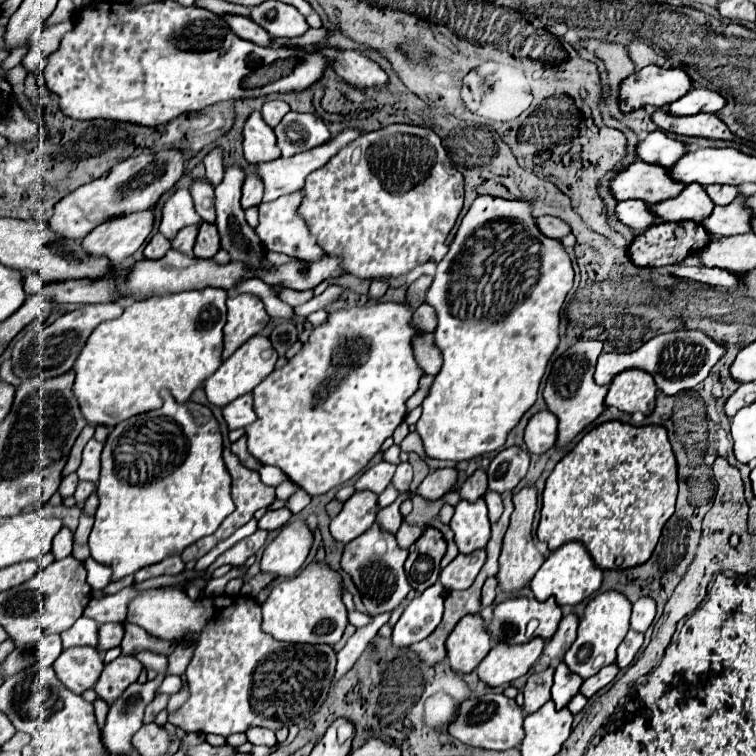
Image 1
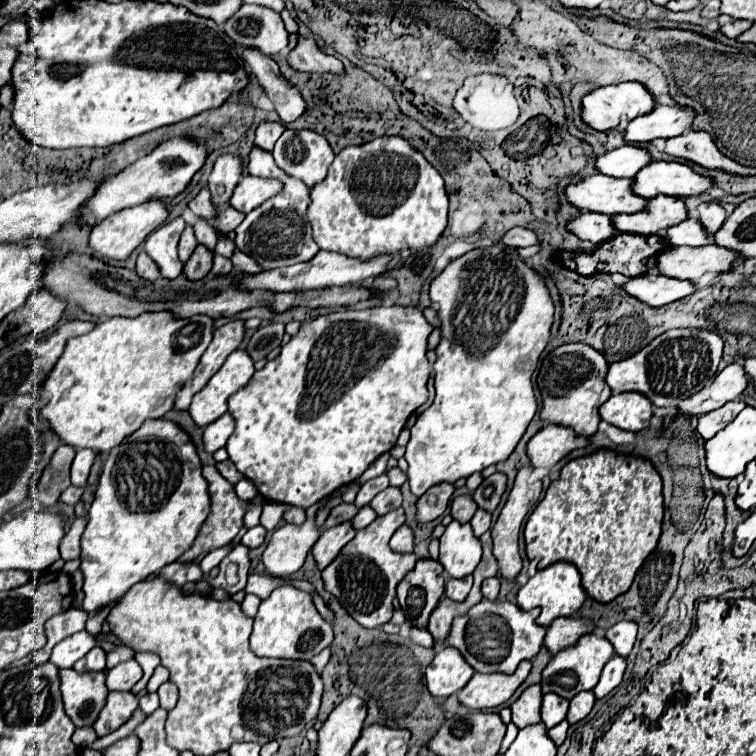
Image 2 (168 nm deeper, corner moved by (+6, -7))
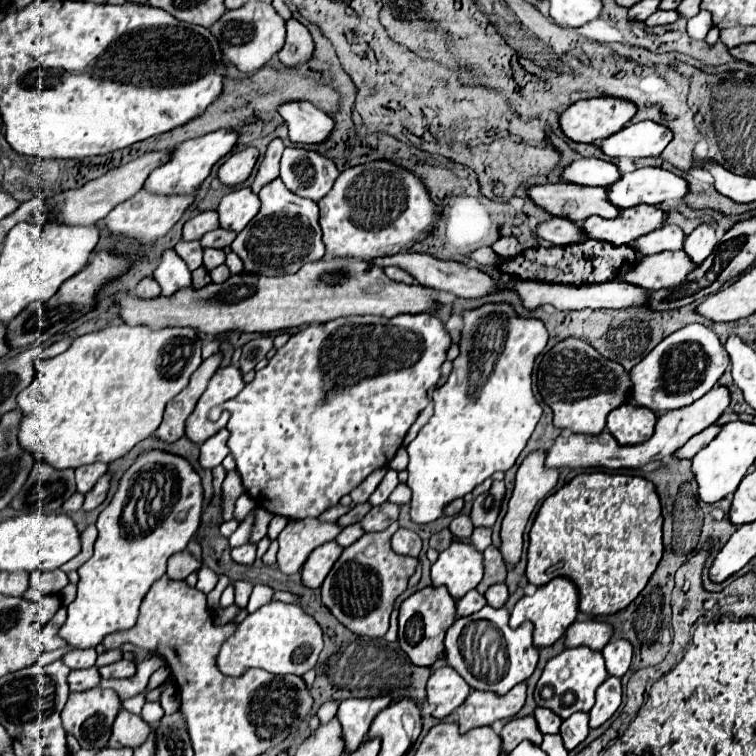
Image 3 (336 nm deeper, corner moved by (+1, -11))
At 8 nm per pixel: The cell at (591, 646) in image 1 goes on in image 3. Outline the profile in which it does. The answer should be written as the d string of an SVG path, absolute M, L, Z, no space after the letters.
M589 647L565 649L547 661L535 689L535 701L541 707L549 707L557 711L563 719L567 719L575 711L591 711L595 703L595 691L607 679L607 675L609 673L605 667L605 659L599 651L593 651Z

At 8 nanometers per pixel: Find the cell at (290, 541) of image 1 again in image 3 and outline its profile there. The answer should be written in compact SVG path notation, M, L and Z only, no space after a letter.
M297 519L289 521L287 527L279 533L279 553L277 565L285 575L299 573L305 559L329 539L335 539L341 533L337 523L321 523L317 519Z

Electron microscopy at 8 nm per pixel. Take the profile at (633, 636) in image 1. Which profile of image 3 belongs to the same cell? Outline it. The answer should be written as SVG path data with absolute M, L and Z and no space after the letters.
M611 675L597 689L597 703L589 711L591 727L603 725L617 711L619 705L621 705L621 679Z

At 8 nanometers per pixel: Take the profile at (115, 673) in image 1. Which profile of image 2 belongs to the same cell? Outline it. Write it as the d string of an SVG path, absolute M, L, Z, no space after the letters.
M112 691L108 693L108 701L104 705L104 709L100 711L98 721L94 723L94 731L98 737L104 737L112 731L116 731L120 725L124 725L132 713L138 709L138 697L132 695L130 691L126 693L118 693Z

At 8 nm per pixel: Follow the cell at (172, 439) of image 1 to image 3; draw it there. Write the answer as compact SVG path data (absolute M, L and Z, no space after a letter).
M149 449L143 451L133 465L119 479L119 487L111 503L99 513L97 529L99 537L95 541L93 557L79 567L79 587L73 603L67 605L67 621L59 629L59 635L75 649L87 649L101 643L101 639L113 631L129 629L137 621L139 605L149 587L165 575L167 559L179 551L185 551L187 543L199 529L203 513L203 487L201 477L181 455Z

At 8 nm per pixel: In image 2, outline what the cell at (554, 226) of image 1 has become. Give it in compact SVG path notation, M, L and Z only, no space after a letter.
M514 227L508 233L504 233L502 243L506 247L528 247L528 245L538 245L538 237L524 227Z

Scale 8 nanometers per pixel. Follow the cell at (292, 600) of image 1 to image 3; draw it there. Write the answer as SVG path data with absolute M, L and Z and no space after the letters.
M271 601L239 623L235 635L223 643L217 663L225 675L233 677L241 675L241 671L249 667L259 667L273 675L303 675L315 667L321 649L323 631L309 613L305 613L297 603Z

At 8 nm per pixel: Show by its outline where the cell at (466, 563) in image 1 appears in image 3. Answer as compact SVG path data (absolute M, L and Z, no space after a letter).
M475 589L469 591L467 595L463 595L461 599L457 599L457 615L459 617L465 617L465 615L471 615L475 611L479 611L481 607L485 607L487 601L483 595L479 595Z

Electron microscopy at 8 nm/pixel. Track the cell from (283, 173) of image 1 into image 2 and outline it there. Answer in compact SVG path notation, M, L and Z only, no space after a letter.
M246 175L236 185L232 197L228 199L228 205L240 213L250 213L258 205L262 205L266 199L276 195L280 189L282 185L276 179L260 179L260 177Z

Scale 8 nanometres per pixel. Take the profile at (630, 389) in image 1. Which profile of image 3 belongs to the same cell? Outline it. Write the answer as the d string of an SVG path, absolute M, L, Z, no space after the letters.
M623 403L609 413L607 429L615 439L619 439L621 445L637 445L653 435L655 421L657 417L651 409Z

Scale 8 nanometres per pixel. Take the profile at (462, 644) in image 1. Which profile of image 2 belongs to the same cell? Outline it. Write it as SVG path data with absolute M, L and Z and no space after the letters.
M444 647L442 651L438 651L434 661L424 671L426 687L436 699L446 699L452 693L458 693L472 675L472 667L452 647Z

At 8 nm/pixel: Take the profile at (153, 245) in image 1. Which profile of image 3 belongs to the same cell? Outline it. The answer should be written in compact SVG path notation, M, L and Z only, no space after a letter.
M143 277L141 281L139 281L139 285L135 287L135 293L143 299L143 297L157 297L157 295L161 295L161 287L155 283L155 279L153 277Z

